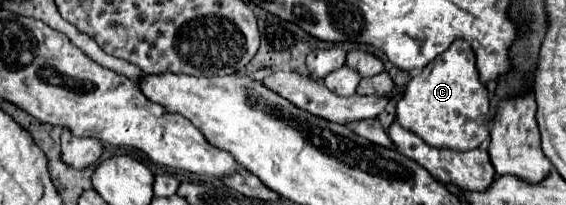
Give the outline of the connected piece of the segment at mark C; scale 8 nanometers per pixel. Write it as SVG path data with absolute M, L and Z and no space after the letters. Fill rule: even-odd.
M464 39L450 45L448 51L432 59L420 73L416 73L402 99L396 105L396 119L402 127L414 131L432 147L448 147L456 151L476 149L490 135L488 89L476 71L476 55Z

